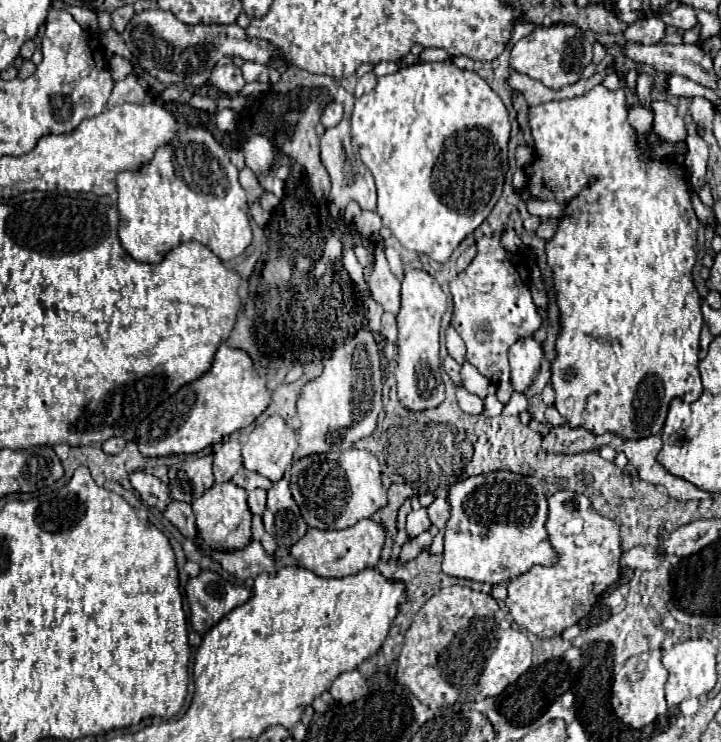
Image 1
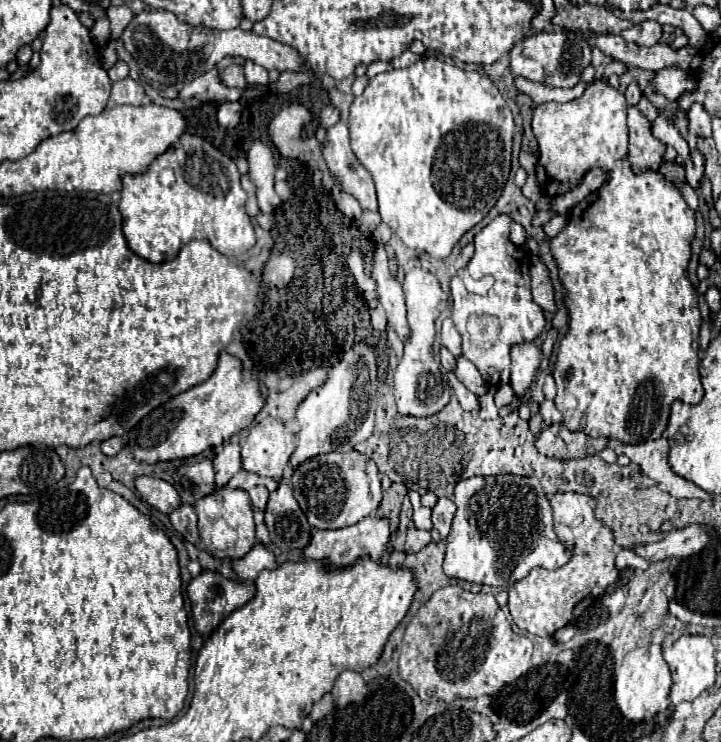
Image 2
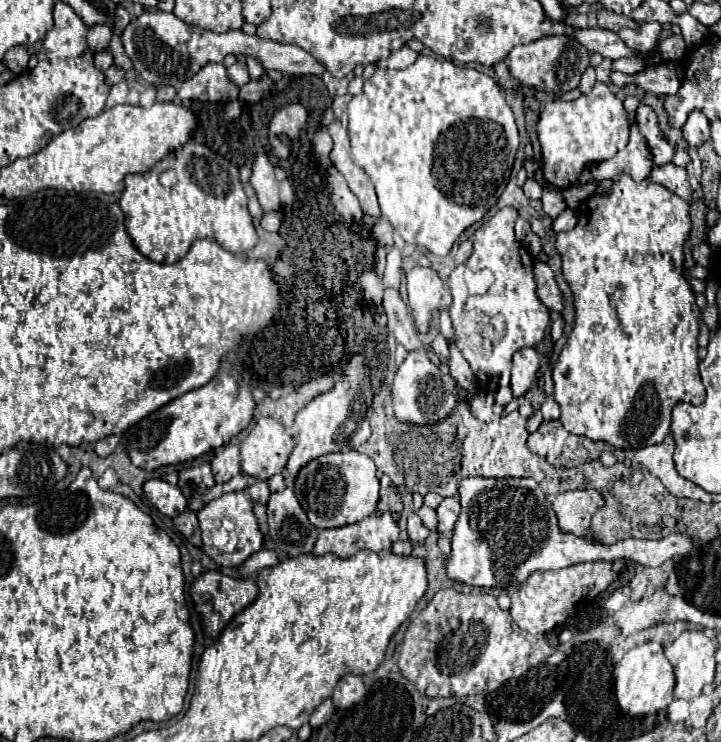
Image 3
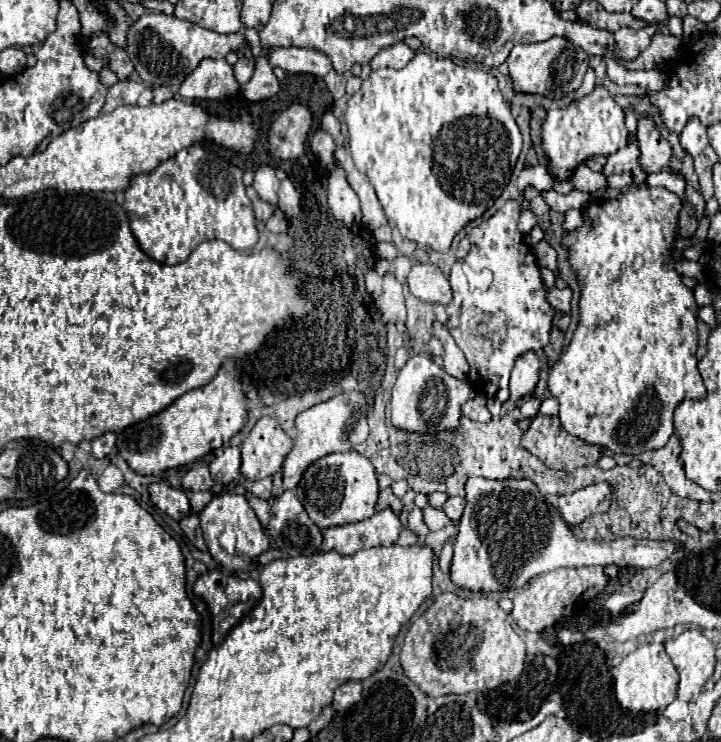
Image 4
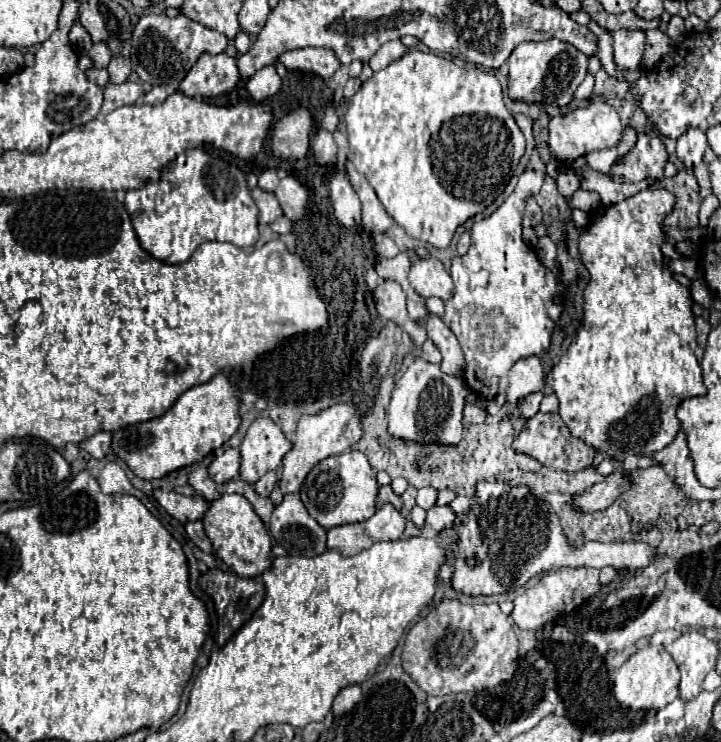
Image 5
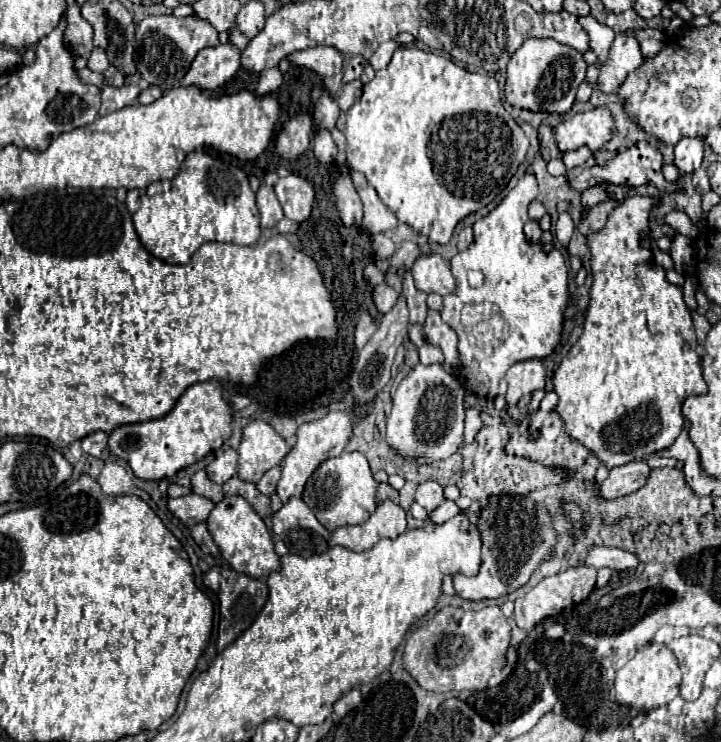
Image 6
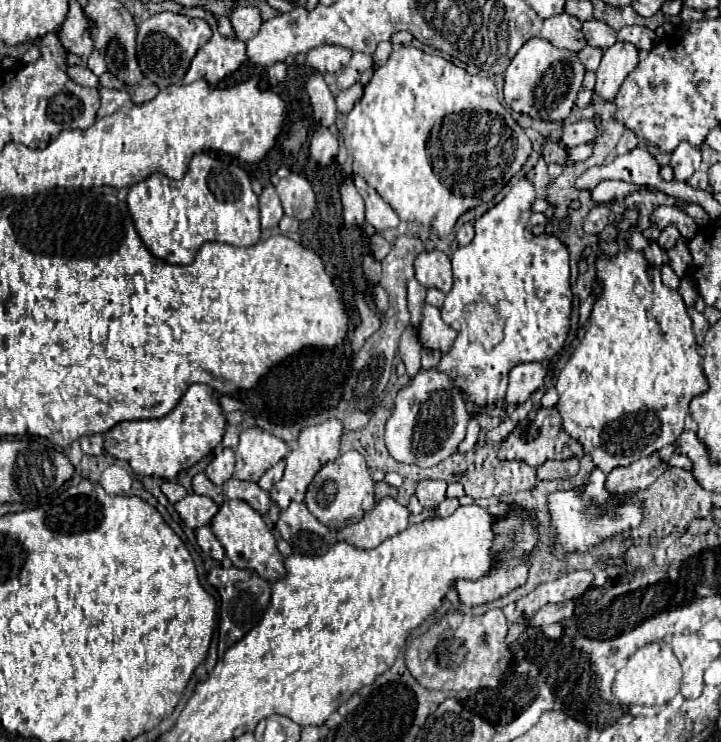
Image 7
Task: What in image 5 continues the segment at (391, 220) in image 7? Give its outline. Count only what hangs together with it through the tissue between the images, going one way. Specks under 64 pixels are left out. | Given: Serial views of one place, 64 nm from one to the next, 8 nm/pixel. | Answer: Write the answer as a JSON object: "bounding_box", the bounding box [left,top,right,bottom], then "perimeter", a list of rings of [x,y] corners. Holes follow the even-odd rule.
{"bounding_box":[346,160,394,234],"perimeter":[[[346,160],[346,172],[348,172],[352,188],[356,190],[356,194],[360,196],[360,202],[362,202],[362,226],[372,234],[386,232],[394,224],[394,220],[386,214],[374,188],[368,184],[366,176],[354,168],[354,164],[350,160]]]}

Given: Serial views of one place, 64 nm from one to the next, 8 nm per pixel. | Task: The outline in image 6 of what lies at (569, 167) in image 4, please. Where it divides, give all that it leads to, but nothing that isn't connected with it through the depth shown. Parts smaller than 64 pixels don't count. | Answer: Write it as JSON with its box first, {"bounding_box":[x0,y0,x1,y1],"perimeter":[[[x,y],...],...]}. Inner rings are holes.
{"bounding_box":[554,106,614,152],"perimeter":[[[602,106],[570,116],[554,126],[554,138],[560,152],[572,152],[582,146],[600,150],[614,134],[614,114]]]}

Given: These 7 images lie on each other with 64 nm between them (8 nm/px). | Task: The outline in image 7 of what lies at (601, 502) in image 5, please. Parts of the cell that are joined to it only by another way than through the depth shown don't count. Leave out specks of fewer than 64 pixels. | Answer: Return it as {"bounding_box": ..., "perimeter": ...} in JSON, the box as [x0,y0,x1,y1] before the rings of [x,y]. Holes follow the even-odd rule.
{"bounding_box":[606,454,668,496],"perimeter":[[[658,454],[646,456],[636,460],[630,466],[624,468],[614,468],[608,474],[606,480],[606,490],[610,494],[620,494],[620,496],[632,496],[638,490],[648,488],[668,466],[664,462],[660,462]]]}

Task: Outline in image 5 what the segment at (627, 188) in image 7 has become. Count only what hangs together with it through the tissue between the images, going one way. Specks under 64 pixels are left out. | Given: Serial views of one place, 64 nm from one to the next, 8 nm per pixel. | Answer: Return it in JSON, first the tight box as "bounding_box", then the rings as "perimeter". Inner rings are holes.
{"bounding_box":[568,190,600,212],"perimeter":[[[576,190],[570,198],[568,198],[568,206],[570,208],[578,208],[584,212],[596,210],[600,206],[600,196],[596,192],[584,192],[584,190]]]}

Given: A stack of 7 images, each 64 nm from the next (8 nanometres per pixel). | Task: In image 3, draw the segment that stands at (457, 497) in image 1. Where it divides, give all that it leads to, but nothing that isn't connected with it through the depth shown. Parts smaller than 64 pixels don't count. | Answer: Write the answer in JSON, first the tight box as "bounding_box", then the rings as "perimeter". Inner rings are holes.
{"bounding_box":[446,478,698,590],"perimeter":[[[464,478],[458,492],[462,510],[454,524],[452,552],[446,560],[446,574],[448,578],[470,586],[506,590],[522,584],[536,570],[546,572],[600,558],[608,562],[624,558],[642,566],[660,566],[674,556],[686,556],[698,548],[692,536],[680,532],[672,532],[662,540],[630,538],[612,546],[584,542],[582,538],[564,534],[558,528],[552,504],[544,498],[540,484],[532,478]]]}

